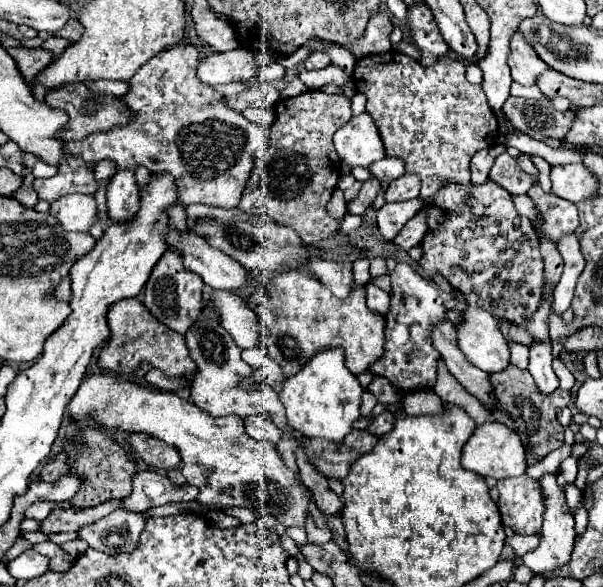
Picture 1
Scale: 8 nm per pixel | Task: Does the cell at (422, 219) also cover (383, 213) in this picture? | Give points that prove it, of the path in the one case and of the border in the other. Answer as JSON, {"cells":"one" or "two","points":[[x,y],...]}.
{"cells":"two","points":[[393,242],[398,237],[398,234],[401,234],[404,226],[418,212],[423,211]]}

